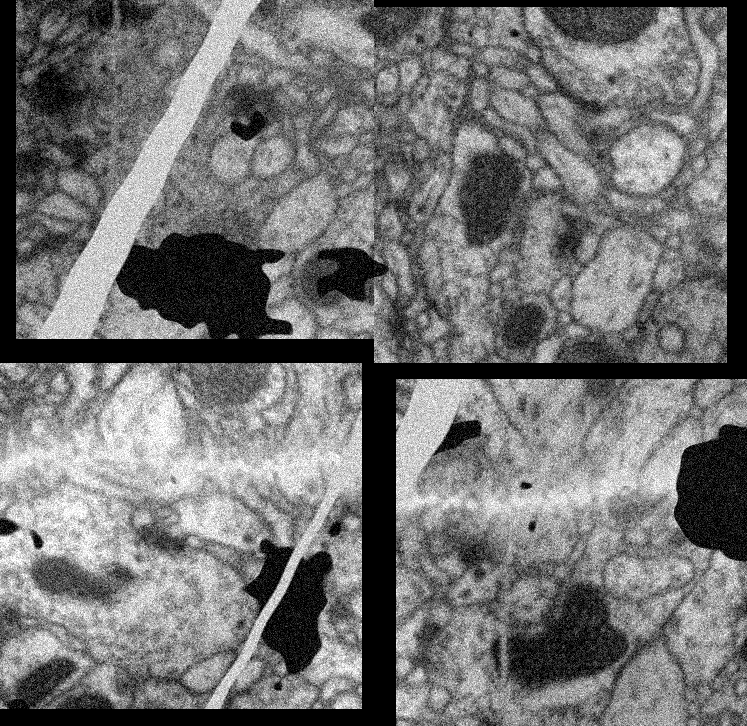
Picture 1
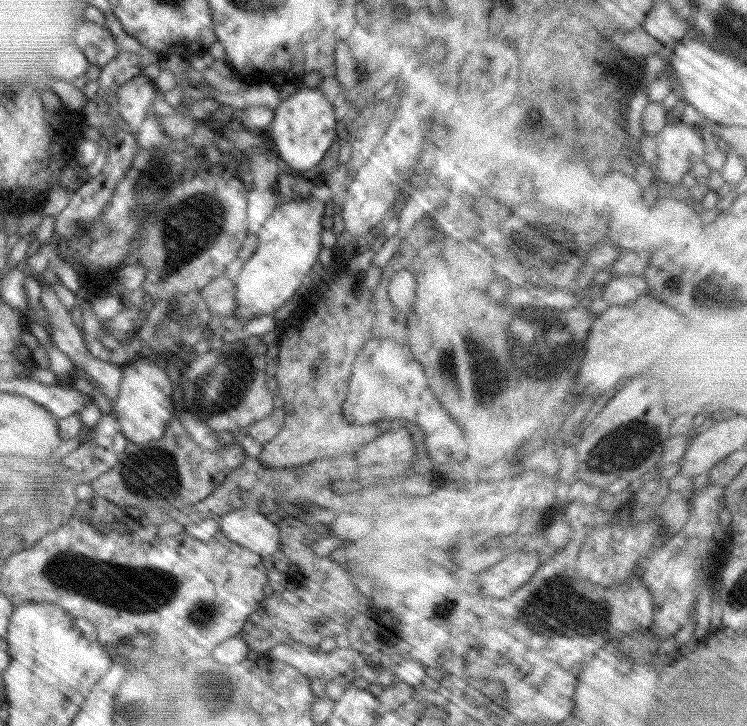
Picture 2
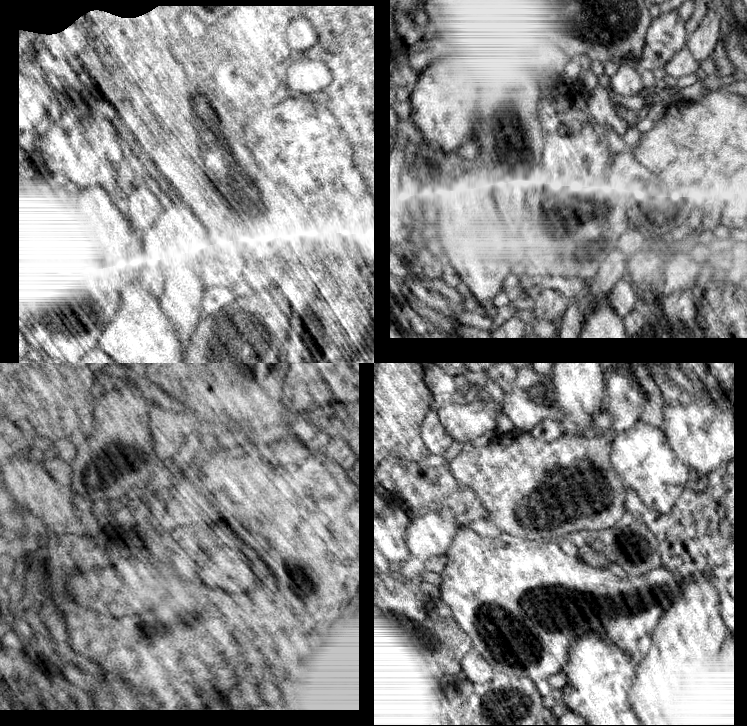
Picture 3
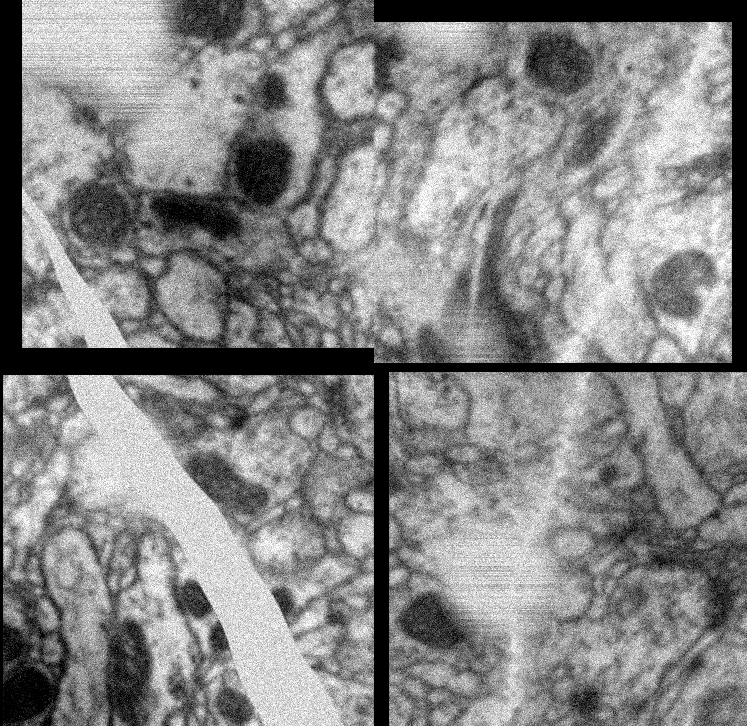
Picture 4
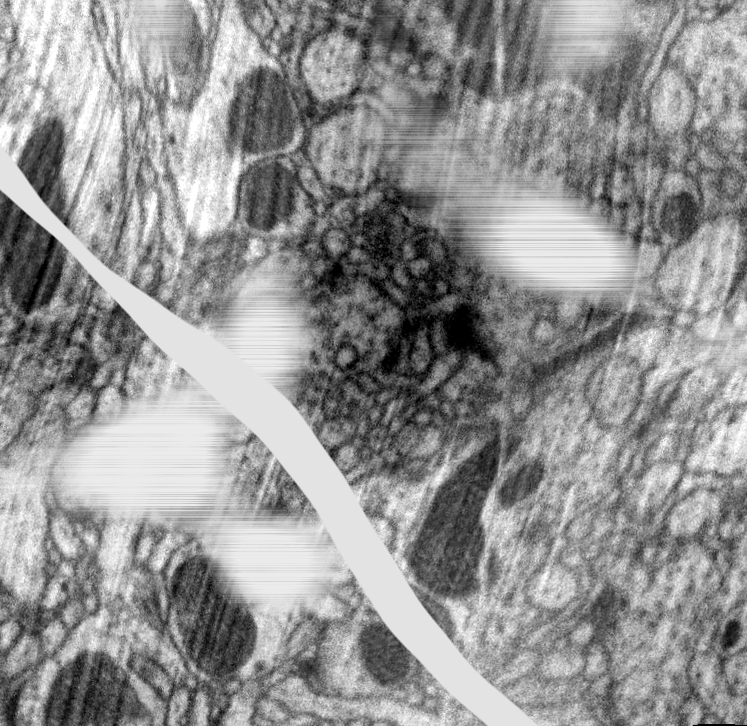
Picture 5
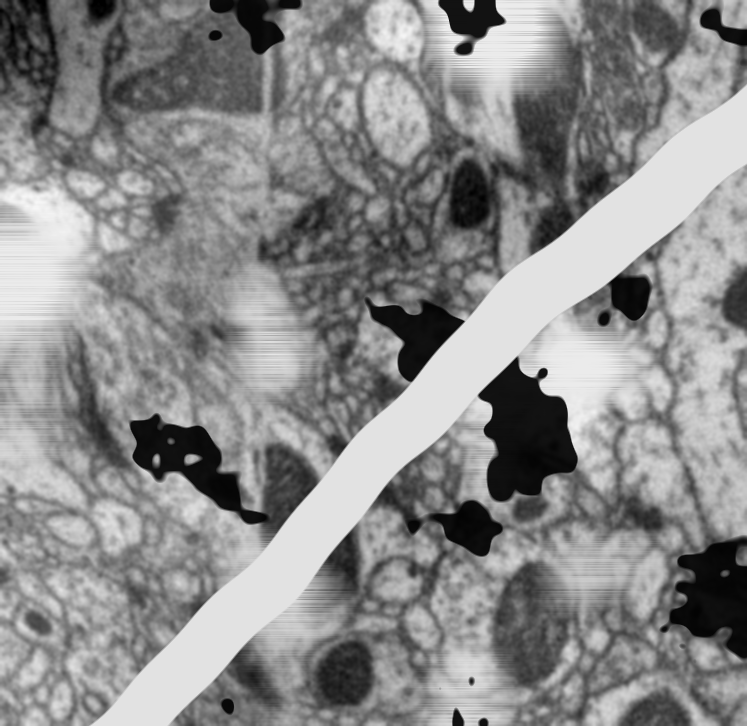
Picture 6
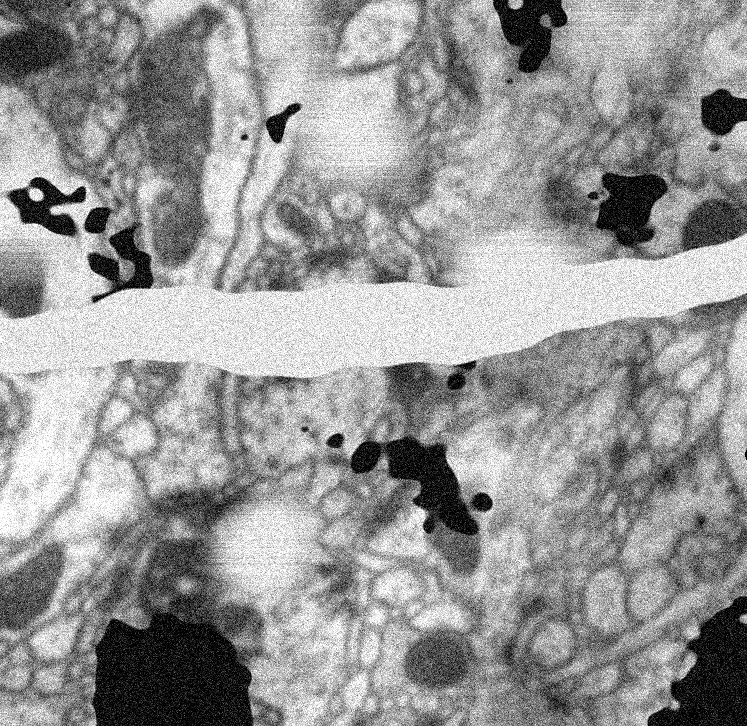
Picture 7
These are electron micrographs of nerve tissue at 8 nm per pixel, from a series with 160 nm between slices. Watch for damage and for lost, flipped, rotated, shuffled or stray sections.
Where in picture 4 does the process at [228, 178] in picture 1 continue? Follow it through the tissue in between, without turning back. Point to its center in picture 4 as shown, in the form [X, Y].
[683, 497]

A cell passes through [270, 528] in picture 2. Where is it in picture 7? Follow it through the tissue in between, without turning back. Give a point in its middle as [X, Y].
[398, 588]

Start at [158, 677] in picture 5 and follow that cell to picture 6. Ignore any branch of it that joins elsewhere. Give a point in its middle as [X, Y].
[628, 658]

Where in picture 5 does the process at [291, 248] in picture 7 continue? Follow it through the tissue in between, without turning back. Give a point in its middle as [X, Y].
[272, 206]

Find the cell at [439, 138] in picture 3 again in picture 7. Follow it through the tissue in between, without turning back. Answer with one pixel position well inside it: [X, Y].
[381, 31]

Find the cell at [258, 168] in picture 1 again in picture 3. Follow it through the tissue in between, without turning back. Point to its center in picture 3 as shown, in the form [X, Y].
[144, 208]

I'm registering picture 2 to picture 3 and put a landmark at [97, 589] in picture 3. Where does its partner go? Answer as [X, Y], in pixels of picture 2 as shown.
[636, 570]

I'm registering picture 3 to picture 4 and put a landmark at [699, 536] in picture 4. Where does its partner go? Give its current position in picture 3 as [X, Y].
[76, 514]

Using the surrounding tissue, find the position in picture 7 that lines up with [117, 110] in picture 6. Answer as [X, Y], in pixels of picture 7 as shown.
[607, 91]

